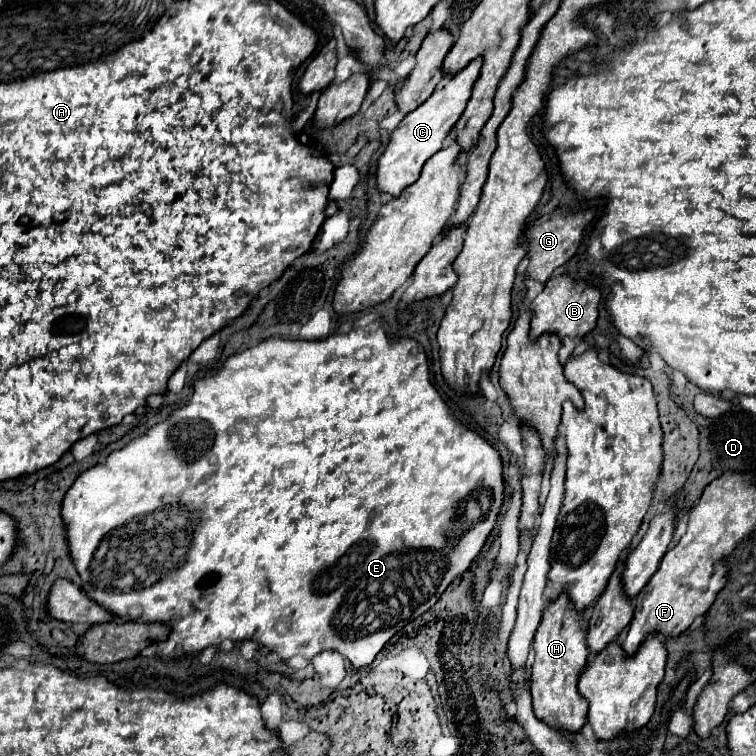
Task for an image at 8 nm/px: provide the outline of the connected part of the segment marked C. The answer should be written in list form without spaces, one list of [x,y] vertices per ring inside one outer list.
[[[480,58],[474,60],[472,64],[468,64],[462,72],[458,72],[458,76],[452,76],[444,84],[442,90],[434,92],[424,104],[420,104],[414,112],[410,112],[398,124],[398,128],[390,136],[390,144],[386,146],[384,154],[378,158],[378,166],[376,166],[376,186],[382,194],[400,196],[402,188],[406,188],[406,186],[414,184],[414,180],[418,180],[424,162],[442,148],[446,134],[462,116],[466,102],[470,98],[470,88],[476,82],[478,74],[480,74]]]

